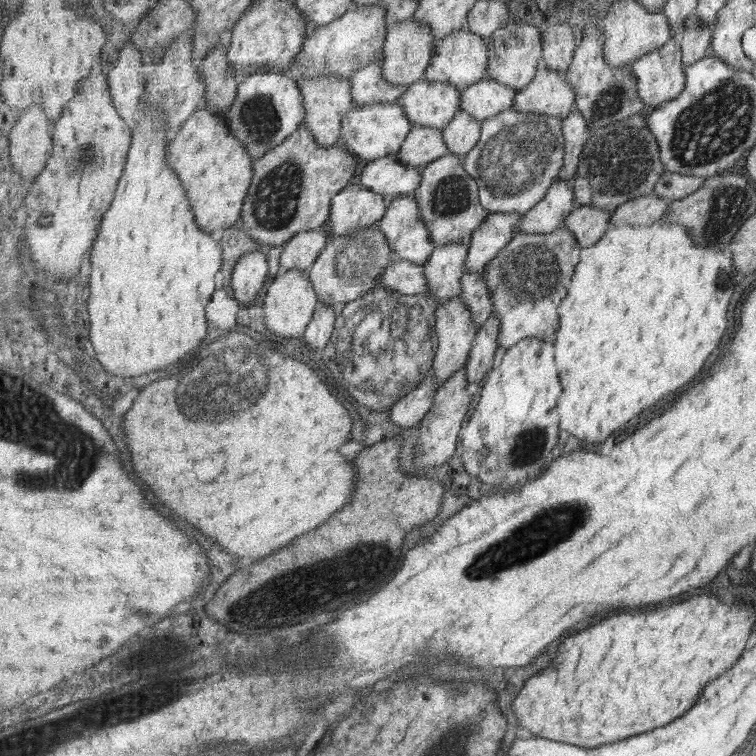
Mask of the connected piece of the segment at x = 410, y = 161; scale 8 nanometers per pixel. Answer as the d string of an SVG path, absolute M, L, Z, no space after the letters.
M412 126L412 132L401 145L397 157L407 166L419 166L422 169L445 157L448 152L443 130L433 126Z

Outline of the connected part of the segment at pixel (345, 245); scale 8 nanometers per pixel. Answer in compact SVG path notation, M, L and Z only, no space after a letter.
M377 221L353 234L330 236L327 246L310 268L309 276L319 294L320 303L341 308L378 288L379 277L393 260L396 259L391 244L381 230L381 222Z

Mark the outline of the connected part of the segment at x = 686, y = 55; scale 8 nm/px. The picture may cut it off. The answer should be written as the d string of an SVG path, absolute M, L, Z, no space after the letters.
M691 14L686 20L686 29L680 42L685 67L699 62L711 53L713 29L699 20L699 14Z

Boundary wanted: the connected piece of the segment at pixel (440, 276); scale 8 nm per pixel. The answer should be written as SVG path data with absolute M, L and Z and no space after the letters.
M467 243L436 247L424 264L425 278L431 290L431 300L435 304L447 302L463 292L461 279L467 270L465 257L469 253L469 247L471 246Z

